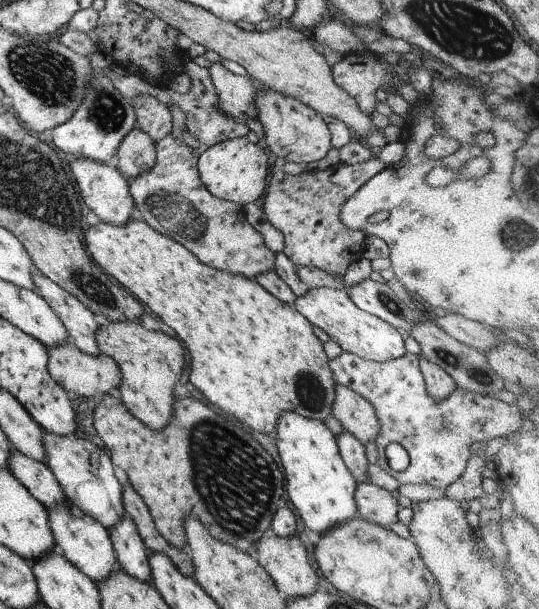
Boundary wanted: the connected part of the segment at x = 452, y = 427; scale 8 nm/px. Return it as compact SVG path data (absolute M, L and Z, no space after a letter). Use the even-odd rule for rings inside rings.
M343 352L339 357L329 360L329 369L335 384L349 387L373 405L373 411L381 423L374 441L377 448L376 465L401 486L430 485L431 488L445 491L464 473L471 457L469 447L473 443L504 438L507 433L513 433L521 427L518 405L501 403L499 397L481 397L455 388L447 399L435 403L424 391L418 357L411 353L385 363L375 363ZM389 443L399 443L405 449L408 456L406 471L395 472L387 464L383 449Z

